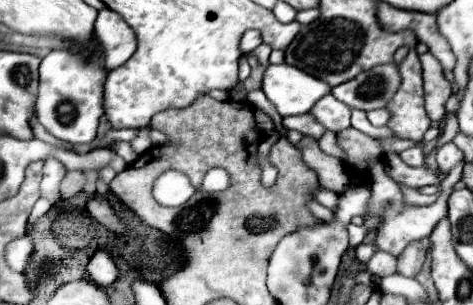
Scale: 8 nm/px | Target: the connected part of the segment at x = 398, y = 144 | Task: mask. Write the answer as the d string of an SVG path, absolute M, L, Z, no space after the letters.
M379 139L381 143L381 147L384 152L384 171L385 171L385 159L387 159L387 155L389 153L395 153L397 155L397 159L401 159L399 157L399 153L401 153L403 150L412 147L412 146L419 146L421 145L421 142L413 142L411 140L404 140L404 139Z

